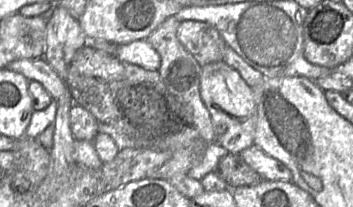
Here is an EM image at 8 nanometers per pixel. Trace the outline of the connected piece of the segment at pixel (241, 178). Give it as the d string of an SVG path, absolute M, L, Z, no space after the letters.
M227 153L219 161L216 171L231 189L255 185L263 179L239 153Z

